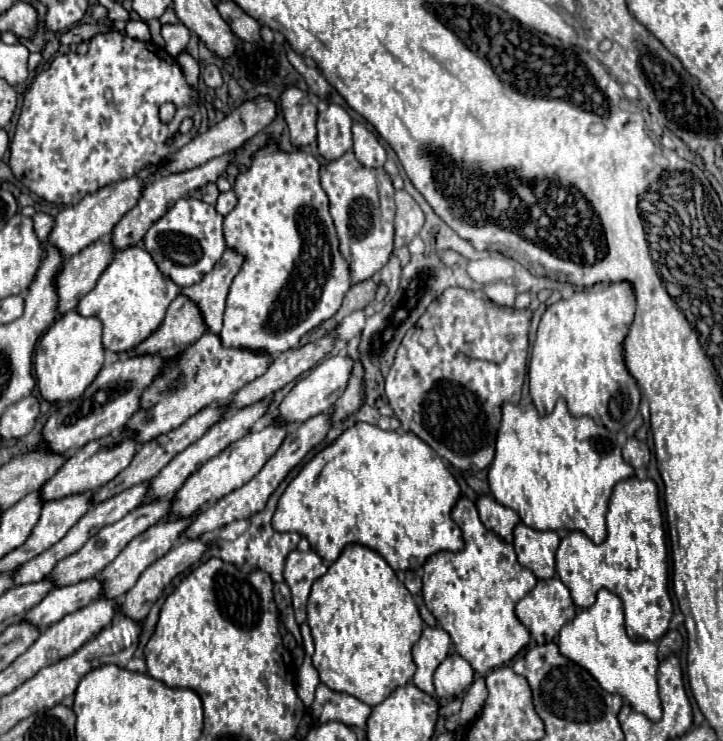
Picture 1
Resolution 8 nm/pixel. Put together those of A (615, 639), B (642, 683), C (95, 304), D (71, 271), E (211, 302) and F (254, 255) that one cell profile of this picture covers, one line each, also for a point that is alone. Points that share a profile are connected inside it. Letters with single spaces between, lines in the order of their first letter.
A B
C
D
E
F

